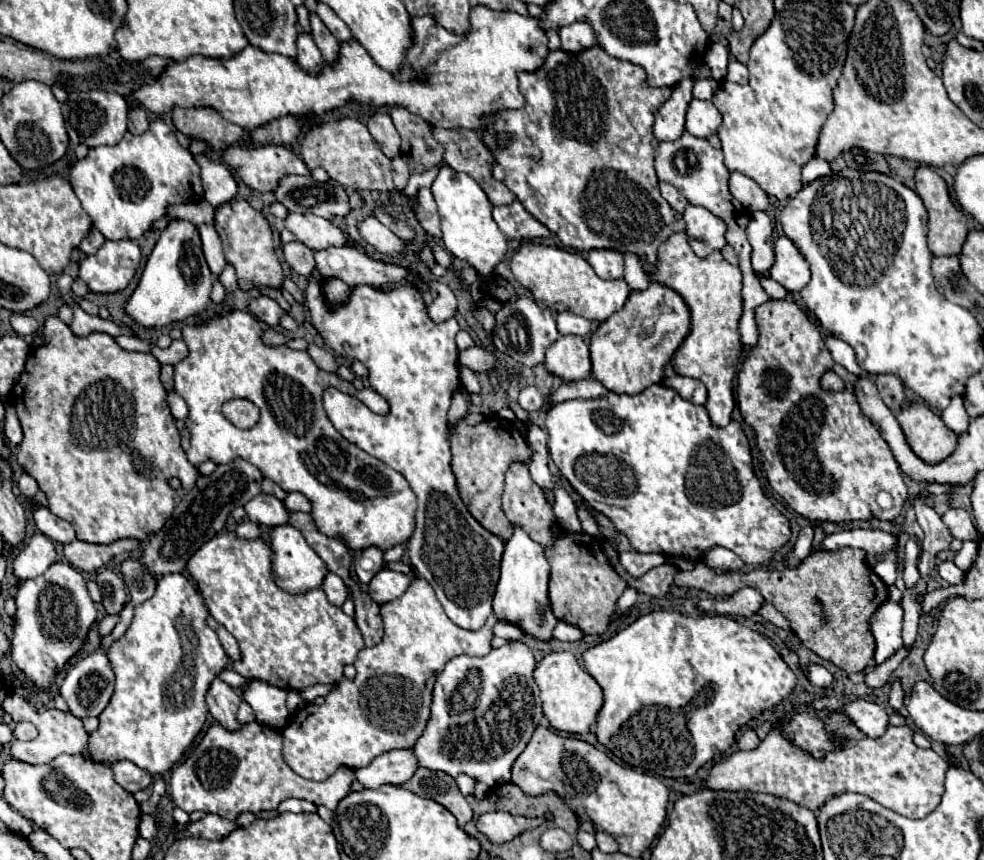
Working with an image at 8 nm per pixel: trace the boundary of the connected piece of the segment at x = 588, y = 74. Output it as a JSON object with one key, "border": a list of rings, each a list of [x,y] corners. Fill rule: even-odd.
{"border":[[[592,46],[592,48],[588,48],[580,54],[566,54],[562,50],[550,52],[546,56],[544,64],[538,70],[520,72],[518,80],[520,80],[520,92],[524,94],[526,104],[520,110],[496,112],[494,122],[482,130],[482,140],[494,156],[492,176],[496,180],[500,180],[502,184],[506,184],[516,194],[516,198],[522,202],[522,206],[536,220],[540,220],[550,232],[554,232],[562,240],[564,246],[572,246],[580,252],[588,252],[592,248],[612,248],[612,250],[620,250],[620,252],[634,252],[636,256],[646,256],[650,262],[656,262],[658,246],[662,242],[666,242],[672,234],[686,228],[686,222],[684,222],[682,214],[672,210],[666,200],[662,202],[662,196],[660,196],[660,190],[658,190],[658,178],[656,178],[656,172],[654,172],[654,154],[656,154],[656,146],[658,146],[658,140],[652,134],[654,116],[656,116],[658,108],[662,106],[662,102],[668,100],[668,94],[672,90],[652,90],[646,84],[646,74],[644,74],[644,70],[640,70],[640,66],[632,66],[630,62],[620,62],[620,60],[604,54],[604,50],[600,50],[600,46]],[[498,134],[508,134],[510,136],[510,144],[506,148],[498,148],[498,142],[496,142]]]}

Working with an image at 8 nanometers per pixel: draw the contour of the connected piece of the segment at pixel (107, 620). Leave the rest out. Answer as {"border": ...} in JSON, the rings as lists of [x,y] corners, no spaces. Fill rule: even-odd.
{"border":[[[108,614],[102,618],[102,622],[98,624],[98,630],[100,630],[100,636],[106,636],[108,632],[114,630],[114,626],[120,622],[120,614]]]}

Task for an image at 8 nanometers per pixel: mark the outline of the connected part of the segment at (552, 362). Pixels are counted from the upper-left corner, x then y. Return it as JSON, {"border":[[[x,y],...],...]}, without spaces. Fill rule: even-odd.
{"border":[[[560,336],[548,350],[544,366],[562,380],[582,380],[590,376],[590,352],[584,338]]]}

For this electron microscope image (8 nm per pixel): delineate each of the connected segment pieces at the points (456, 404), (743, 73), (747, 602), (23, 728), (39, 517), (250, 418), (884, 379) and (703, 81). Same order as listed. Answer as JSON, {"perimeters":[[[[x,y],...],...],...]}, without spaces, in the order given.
{"perimeters":[[[[456,390],[454,398],[452,398],[450,412],[448,412],[450,426],[456,424],[460,418],[464,418],[466,416],[466,410],[468,410],[468,392],[466,390]]],[[[730,58],[726,80],[736,82],[736,84],[744,84],[744,82],[748,82],[748,68],[746,68],[744,64],[740,64],[736,58]]],[[[742,588],[736,594],[732,594],[728,600],[714,600],[706,598],[698,602],[698,608],[704,612],[718,612],[718,614],[740,614],[740,616],[752,616],[762,606],[764,598],[754,588]]],[[[16,724],[14,726],[14,736],[18,740],[34,740],[38,736],[38,730],[34,724]]],[[[38,504],[38,508],[34,508],[34,522],[36,522],[36,526],[38,526],[38,530],[42,534],[46,534],[48,538],[52,538],[52,540],[56,540],[60,544],[68,544],[68,542],[76,540],[76,534],[72,530],[72,526],[66,520],[54,516],[42,504]]],[[[233,399],[222,406],[222,412],[236,427],[252,428],[260,417],[259,408],[247,399]]],[[[878,374],[876,376],[876,386],[878,386],[878,392],[884,400],[884,404],[896,412],[904,402],[906,402],[906,396],[904,396],[904,384],[900,382],[900,378],[896,378],[894,374]]],[[[694,78],[694,96],[700,100],[710,100],[718,82],[712,78]]]]}

